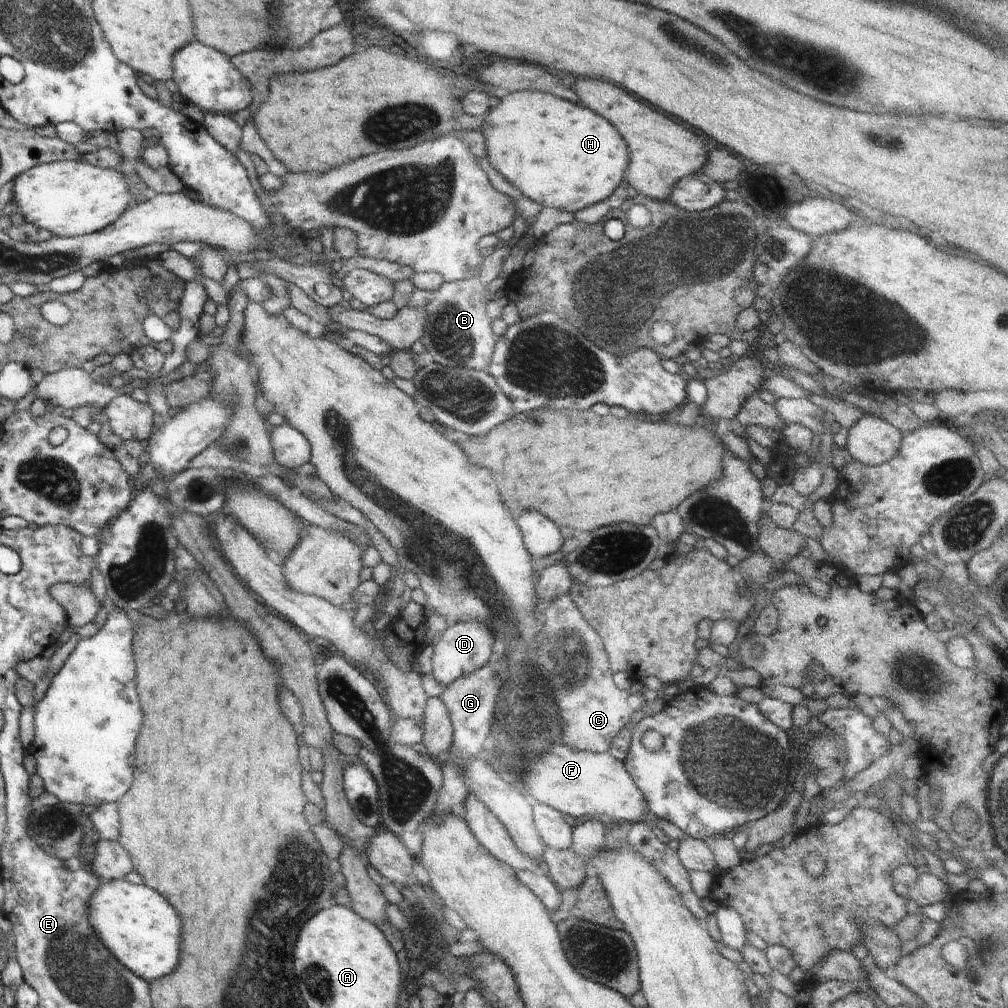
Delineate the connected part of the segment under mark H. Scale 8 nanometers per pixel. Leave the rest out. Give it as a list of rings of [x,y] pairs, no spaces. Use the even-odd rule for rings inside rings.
[[[540,91],[512,92],[487,113],[481,131],[490,164],[541,207],[578,212],[606,200],[628,168],[626,142],[602,116]]]

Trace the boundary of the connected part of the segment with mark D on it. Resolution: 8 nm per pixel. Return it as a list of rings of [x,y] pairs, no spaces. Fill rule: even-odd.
[[[476,620],[468,622],[457,621],[436,638],[432,654],[432,674],[434,678],[442,686],[446,687],[460,676],[472,674],[474,670],[479,670],[482,666],[486,666],[493,654],[493,642],[494,636],[490,634],[490,630],[484,624],[480,624]]]

